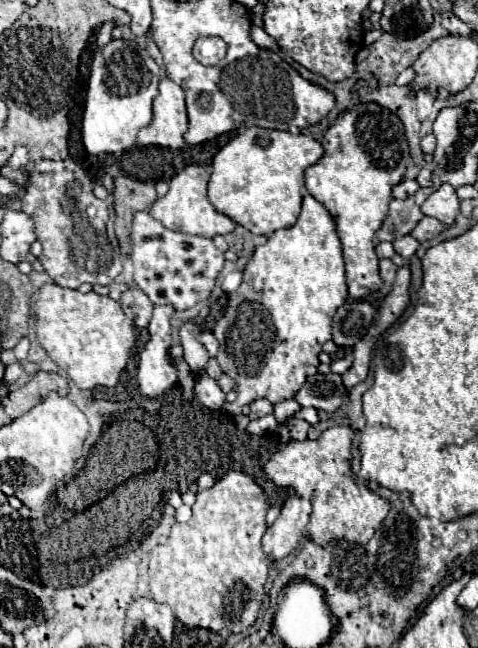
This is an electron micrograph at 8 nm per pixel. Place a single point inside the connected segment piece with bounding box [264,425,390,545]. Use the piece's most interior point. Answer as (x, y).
(342, 508)

